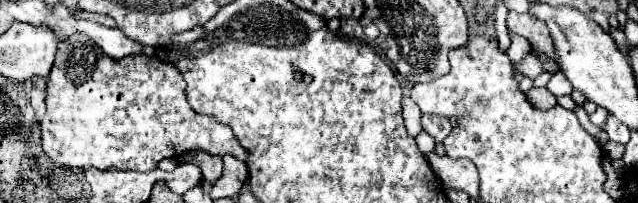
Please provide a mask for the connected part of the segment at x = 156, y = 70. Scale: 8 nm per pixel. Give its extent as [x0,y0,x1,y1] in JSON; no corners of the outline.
[40,35,248,173]

